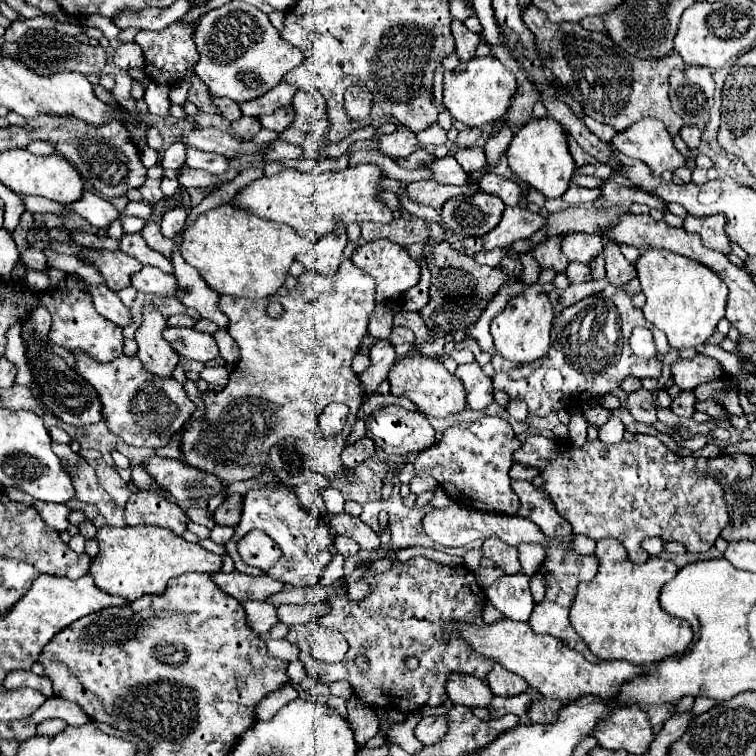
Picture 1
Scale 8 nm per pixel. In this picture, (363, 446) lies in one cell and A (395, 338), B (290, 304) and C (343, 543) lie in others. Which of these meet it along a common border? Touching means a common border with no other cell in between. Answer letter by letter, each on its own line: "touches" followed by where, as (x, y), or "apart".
A: apart
B: touches (341, 460)
C: apart

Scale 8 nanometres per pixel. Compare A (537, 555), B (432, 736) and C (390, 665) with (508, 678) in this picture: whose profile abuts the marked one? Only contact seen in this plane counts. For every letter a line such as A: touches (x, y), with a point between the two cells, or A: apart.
A: apart
B: apart
C: touches (489, 671)

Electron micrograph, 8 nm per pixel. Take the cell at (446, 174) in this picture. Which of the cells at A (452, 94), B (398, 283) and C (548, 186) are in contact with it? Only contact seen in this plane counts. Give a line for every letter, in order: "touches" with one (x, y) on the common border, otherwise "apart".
A: apart
B: apart
C: apart

